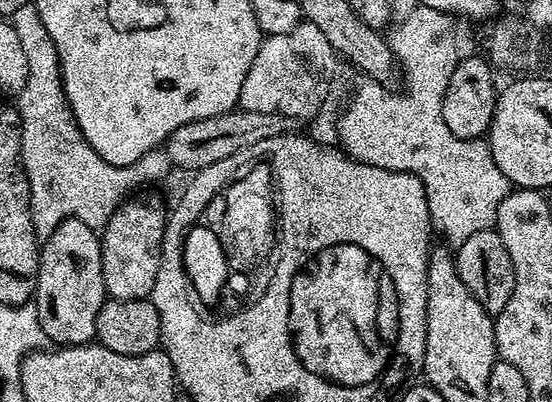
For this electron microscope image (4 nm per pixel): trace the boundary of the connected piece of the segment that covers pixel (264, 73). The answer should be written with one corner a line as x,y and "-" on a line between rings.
300,22
289,34
268,36
260,44
249,74
245,74
238,107
244,112
257,110
257,114
281,114
307,122
322,110
331,92
335,60
337,53
329,46
329,38
312,24

